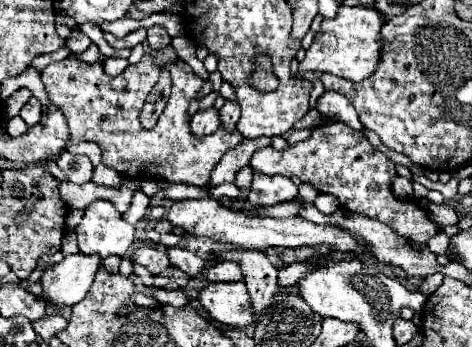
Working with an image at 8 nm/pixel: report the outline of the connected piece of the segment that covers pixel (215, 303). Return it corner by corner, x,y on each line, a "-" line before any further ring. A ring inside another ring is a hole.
210,282
200,290
198,300
218,324
244,328
254,322
254,308
244,282

